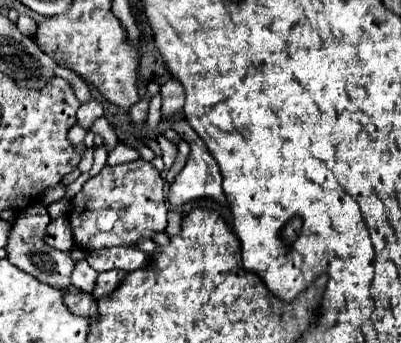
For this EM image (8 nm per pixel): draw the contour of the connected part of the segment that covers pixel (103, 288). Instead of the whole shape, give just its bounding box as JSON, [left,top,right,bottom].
[94,269,126,299]

